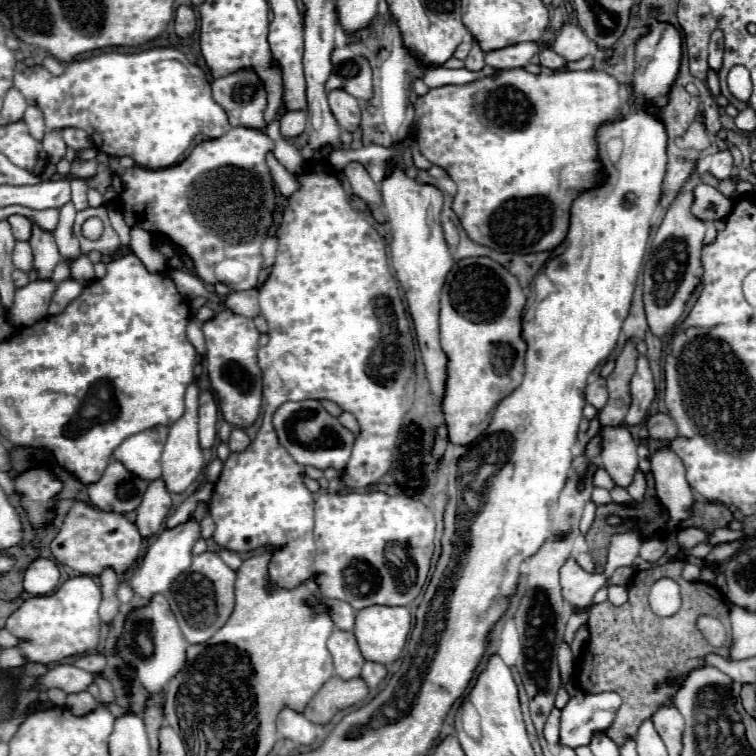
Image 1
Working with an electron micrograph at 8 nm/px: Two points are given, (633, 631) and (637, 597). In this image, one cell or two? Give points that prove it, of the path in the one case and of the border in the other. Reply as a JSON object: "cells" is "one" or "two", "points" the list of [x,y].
{"cells":"one","points":[[634,630]]}

